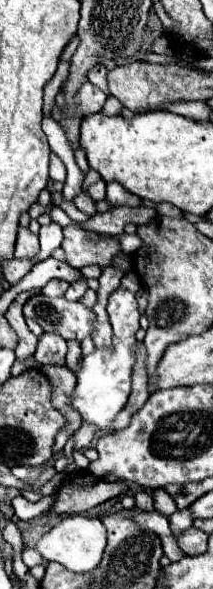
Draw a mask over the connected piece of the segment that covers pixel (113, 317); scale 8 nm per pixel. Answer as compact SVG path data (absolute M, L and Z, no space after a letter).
M116 289L106 307L110 315L110 323L114 329L114 351L94 351L92 355L82 359L82 369L76 379L76 387L70 395L70 407L76 409L82 415L82 421L94 427L94 431L104 431L112 427L114 417L124 409L128 395L130 395L130 383L132 383L132 365L134 365L134 351L136 351L136 331L140 329L138 319L138 303L134 293L126 289Z

